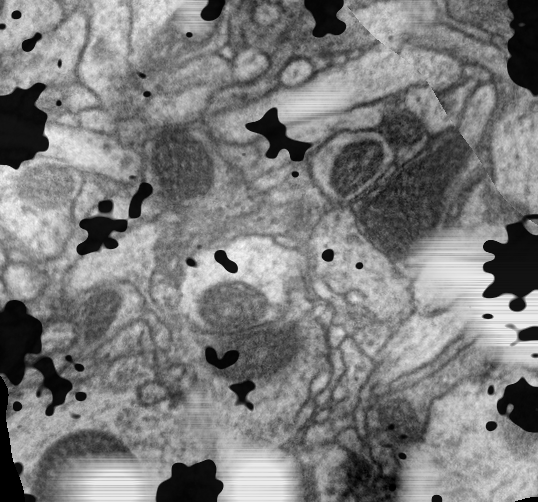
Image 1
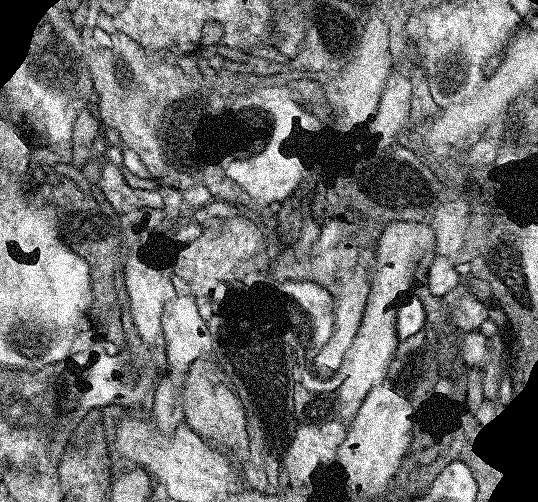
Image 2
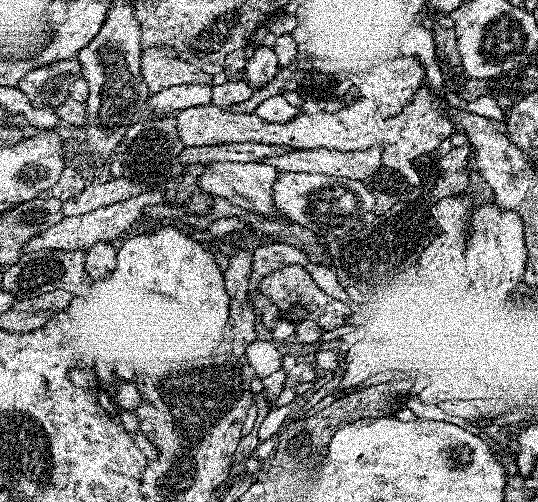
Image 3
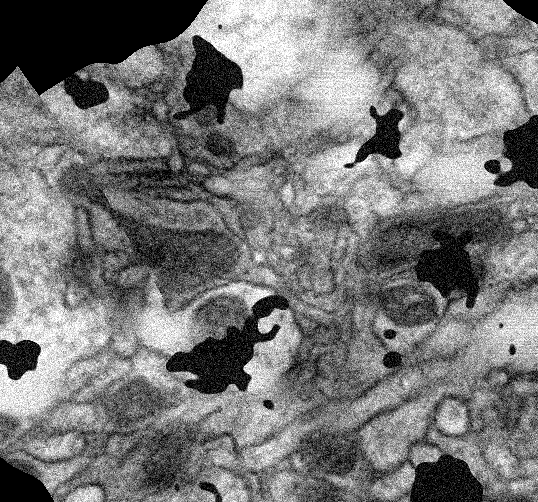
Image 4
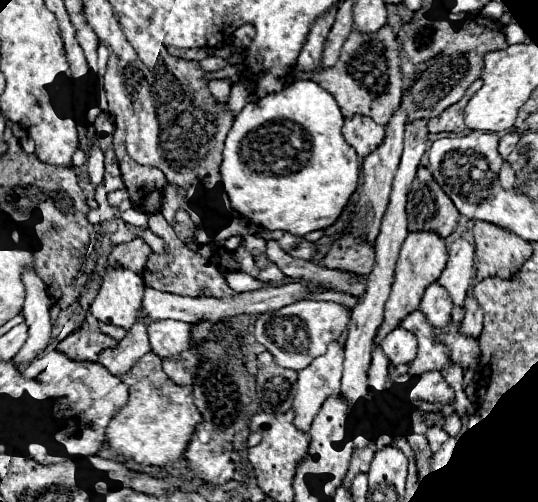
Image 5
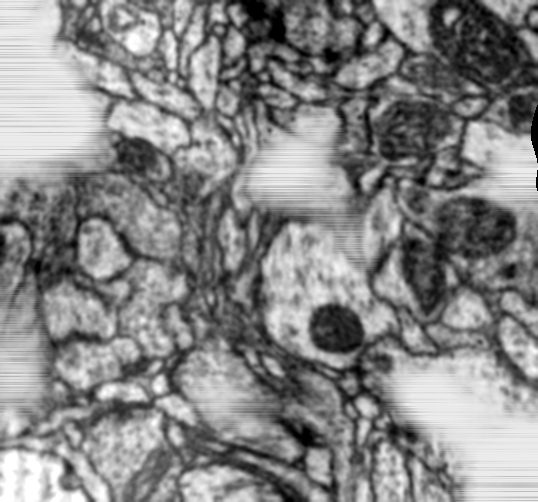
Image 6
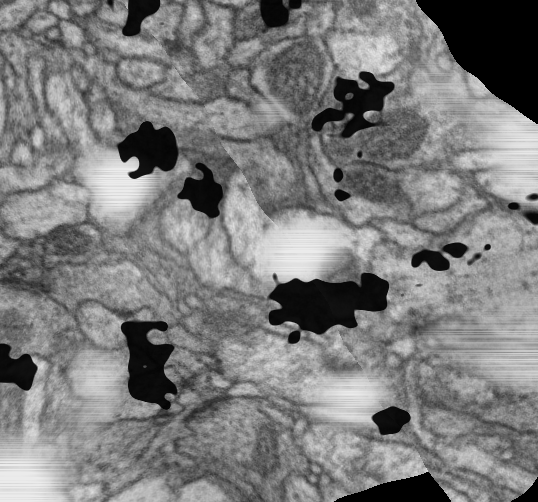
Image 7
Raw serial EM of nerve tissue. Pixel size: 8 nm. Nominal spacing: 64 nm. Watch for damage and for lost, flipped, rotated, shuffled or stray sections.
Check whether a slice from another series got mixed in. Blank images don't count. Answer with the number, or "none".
none

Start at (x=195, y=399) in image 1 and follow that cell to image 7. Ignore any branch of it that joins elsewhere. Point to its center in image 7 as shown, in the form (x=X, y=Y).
(x=370, y=317)

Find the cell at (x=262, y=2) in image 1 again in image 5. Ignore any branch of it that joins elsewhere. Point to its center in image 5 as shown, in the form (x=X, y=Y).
(x=431, y=354)

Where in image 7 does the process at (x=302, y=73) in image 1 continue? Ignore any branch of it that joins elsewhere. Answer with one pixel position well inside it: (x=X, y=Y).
(x=103, y=122)

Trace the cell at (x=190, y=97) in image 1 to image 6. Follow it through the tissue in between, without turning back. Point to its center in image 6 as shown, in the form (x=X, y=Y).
(x=307, y=92)

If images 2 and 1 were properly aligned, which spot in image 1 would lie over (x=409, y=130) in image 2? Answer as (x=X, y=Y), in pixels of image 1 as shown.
(x=125, y=185)

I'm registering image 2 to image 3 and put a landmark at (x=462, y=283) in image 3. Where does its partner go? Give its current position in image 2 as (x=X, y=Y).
(x=203, y=433)

